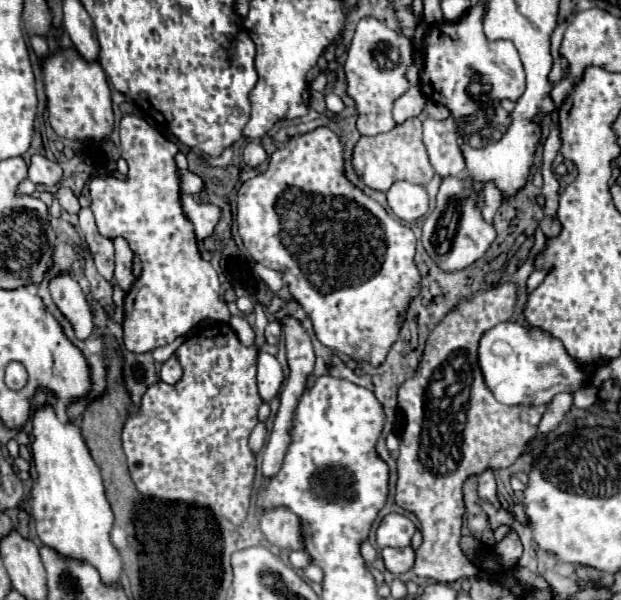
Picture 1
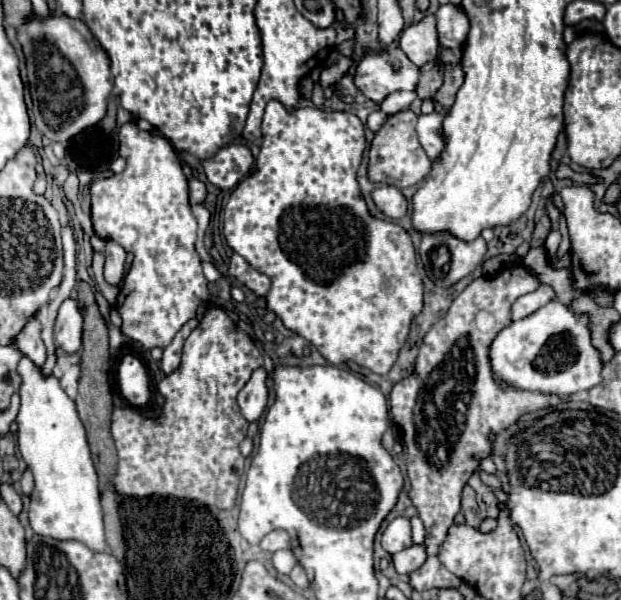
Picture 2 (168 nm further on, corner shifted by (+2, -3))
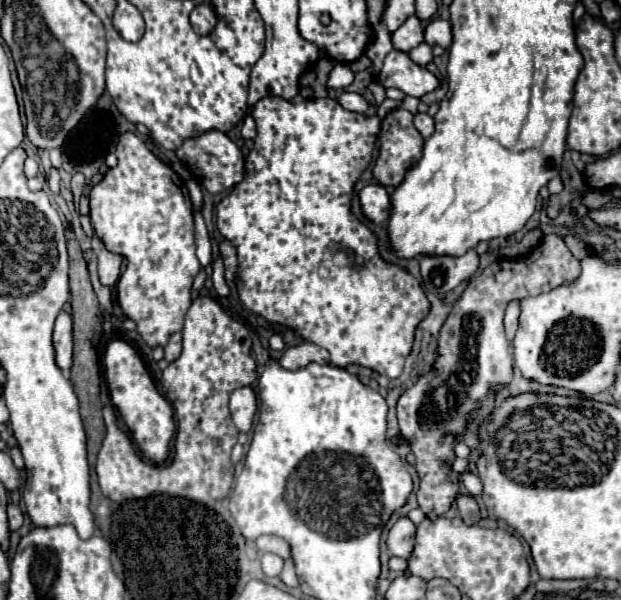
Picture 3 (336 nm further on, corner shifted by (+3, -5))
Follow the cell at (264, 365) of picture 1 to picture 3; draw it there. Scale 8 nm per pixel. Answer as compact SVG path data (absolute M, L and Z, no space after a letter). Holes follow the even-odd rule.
M239 388L231 394L229 410L233 416L233 424L239 432L249 432L253 426L253 416L257 412L257 398L251 388Z

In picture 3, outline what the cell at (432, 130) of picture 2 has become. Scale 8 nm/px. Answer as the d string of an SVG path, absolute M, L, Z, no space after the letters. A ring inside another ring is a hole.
M415 114L415 118L413 118L413 124L415 124L415 128L421 132L421 136L423 138L429 138L431 134L433 134L433 118L429 116L429 114Z

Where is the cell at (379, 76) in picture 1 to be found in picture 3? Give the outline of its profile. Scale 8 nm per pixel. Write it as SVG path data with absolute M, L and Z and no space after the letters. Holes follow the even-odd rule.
M391 50L385 56L377 82L383 84L385 88L391 88L391 86L399 88L405 94L415 98L421 98L423 94L439 88L439 80L433 72L429 72L423 66L417 66L415 62L411 62L411 58L405 52L399 52L399 50Z

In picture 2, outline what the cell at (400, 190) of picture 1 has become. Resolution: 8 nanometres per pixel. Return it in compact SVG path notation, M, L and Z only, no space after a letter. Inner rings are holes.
M380 186L372 192L372 198L374 198L376 206L390 220L396 220L396 218L402 218L408 214L408 198L396 186Z

